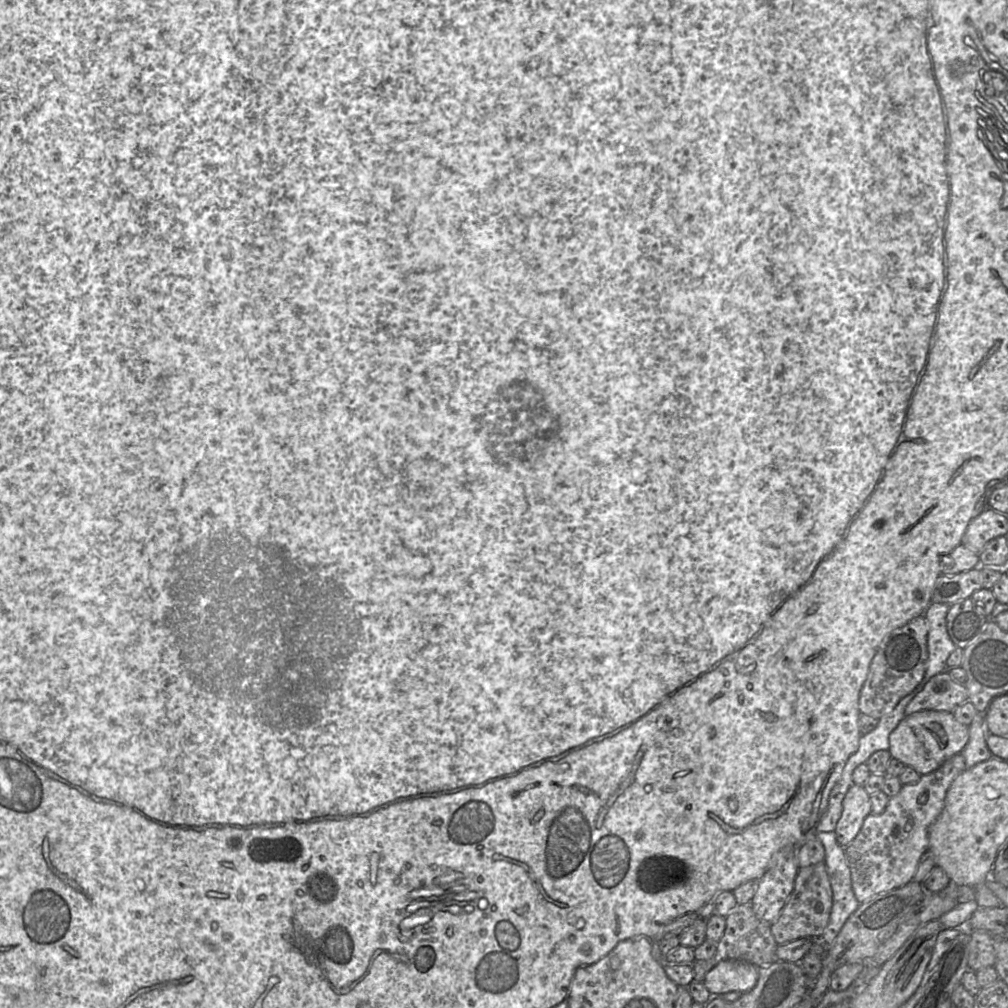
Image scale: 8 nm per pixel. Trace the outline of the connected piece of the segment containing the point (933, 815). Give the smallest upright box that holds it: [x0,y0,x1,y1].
[844,754,964,904]

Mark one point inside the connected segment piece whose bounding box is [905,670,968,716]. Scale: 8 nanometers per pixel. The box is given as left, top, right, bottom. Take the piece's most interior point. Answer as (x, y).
(941, 693)

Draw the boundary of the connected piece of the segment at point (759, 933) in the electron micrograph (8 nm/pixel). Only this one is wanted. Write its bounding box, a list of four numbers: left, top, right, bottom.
[692,904,780,982]

